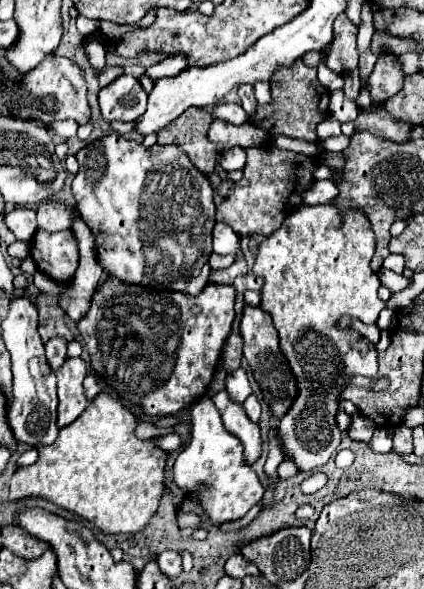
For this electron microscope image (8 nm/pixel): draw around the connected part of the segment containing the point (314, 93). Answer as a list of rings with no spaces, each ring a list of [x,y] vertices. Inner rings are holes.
[[[301,58],[295,60],[289,68],[279,68],[271,80],[271,98],[271,104],[257,110],[257,116],[251,120],[251,124],[263,128],[269,136],[285,134],[289,138],[301,138],[311,142],[317,138],[315,126],[329,116],[329,90],[317,80],[315,68],[307,68]]]

